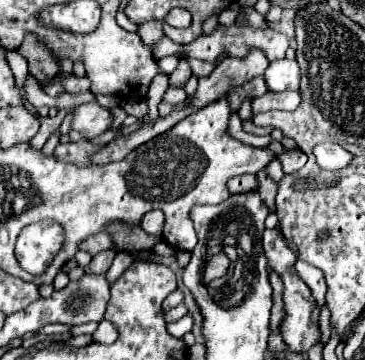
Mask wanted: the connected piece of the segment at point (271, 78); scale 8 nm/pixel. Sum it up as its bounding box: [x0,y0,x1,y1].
[264,59,300,91]

